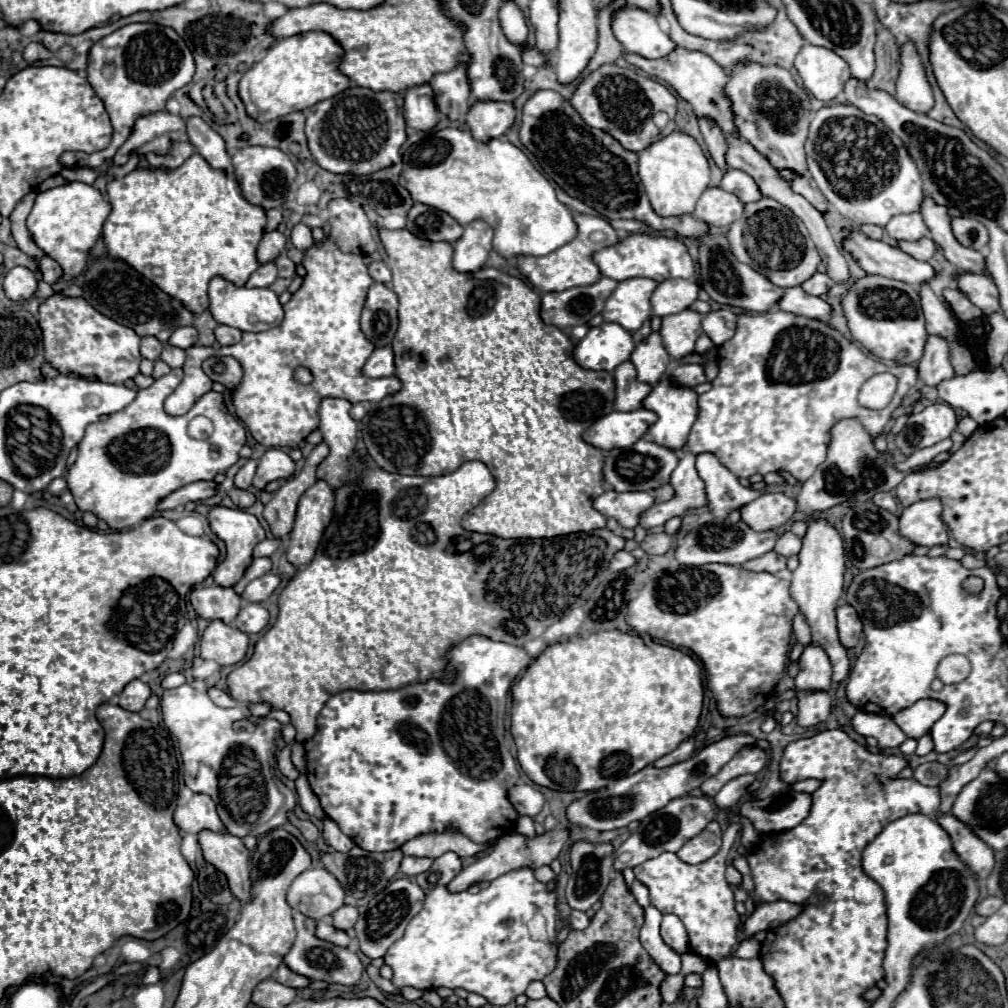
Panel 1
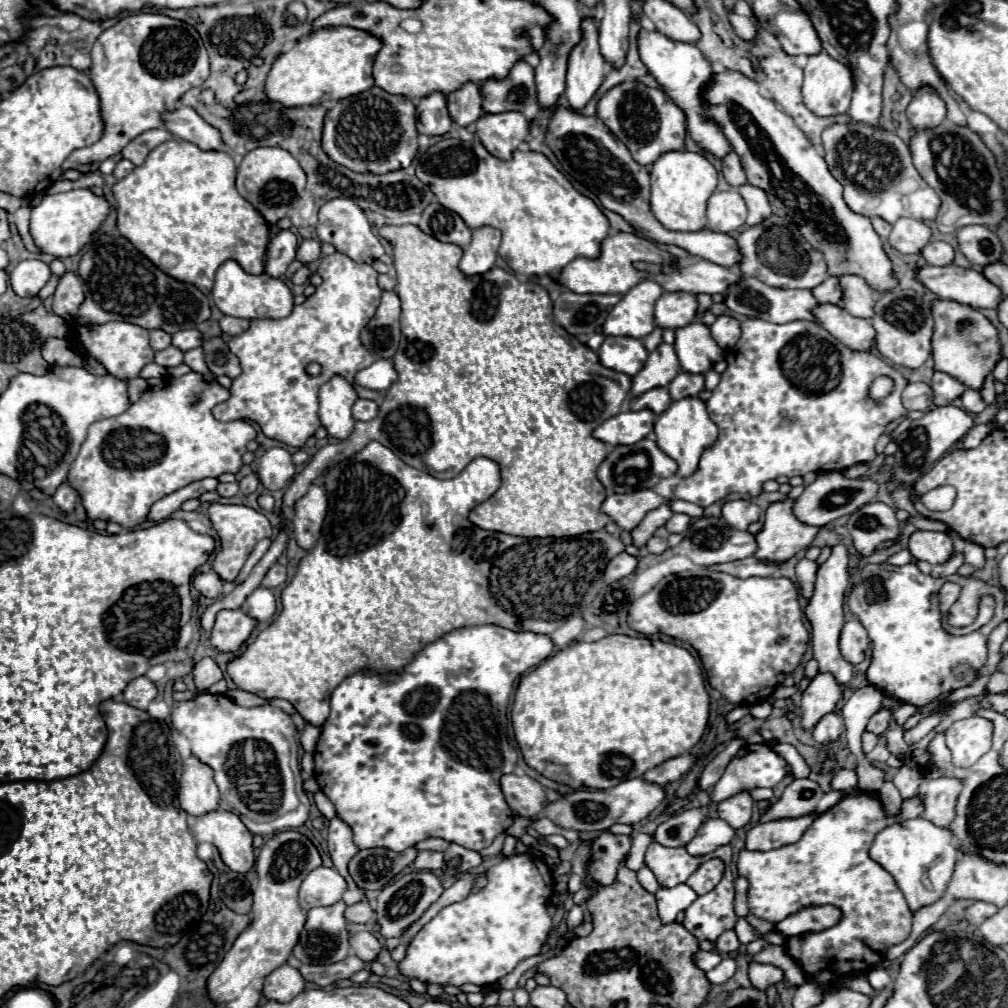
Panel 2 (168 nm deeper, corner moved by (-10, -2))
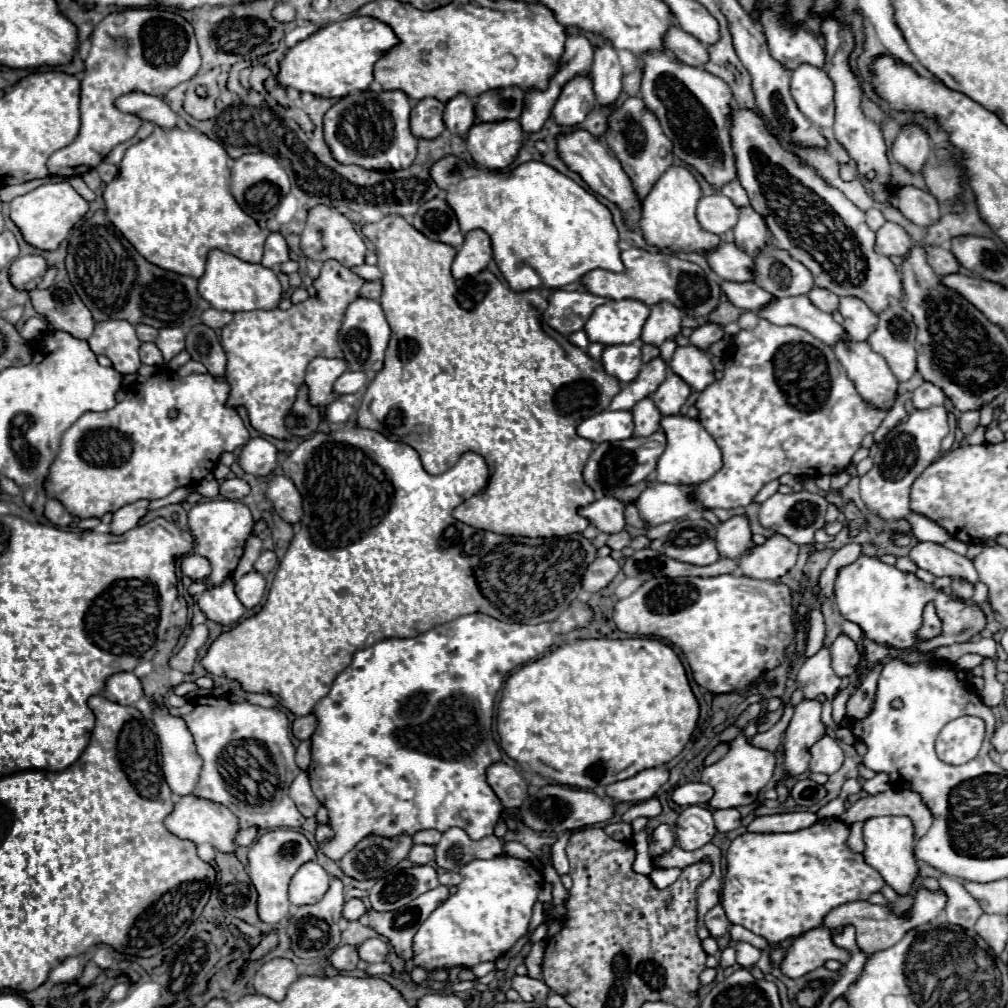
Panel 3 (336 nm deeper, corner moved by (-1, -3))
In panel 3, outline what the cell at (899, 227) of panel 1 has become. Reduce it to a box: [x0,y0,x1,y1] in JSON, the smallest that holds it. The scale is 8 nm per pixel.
[876,222,912,256]

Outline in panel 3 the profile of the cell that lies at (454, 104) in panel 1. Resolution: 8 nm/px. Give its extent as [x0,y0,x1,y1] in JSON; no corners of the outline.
[444,94,474,136]

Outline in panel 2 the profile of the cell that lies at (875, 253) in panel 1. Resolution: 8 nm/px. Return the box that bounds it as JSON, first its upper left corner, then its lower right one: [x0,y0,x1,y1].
[915,265,1003,309]

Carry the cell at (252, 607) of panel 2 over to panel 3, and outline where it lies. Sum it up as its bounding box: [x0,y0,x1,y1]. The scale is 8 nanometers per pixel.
[236,570,266,608]

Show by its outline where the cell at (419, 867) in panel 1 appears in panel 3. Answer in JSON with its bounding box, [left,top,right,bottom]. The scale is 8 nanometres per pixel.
[408,844,434,864]

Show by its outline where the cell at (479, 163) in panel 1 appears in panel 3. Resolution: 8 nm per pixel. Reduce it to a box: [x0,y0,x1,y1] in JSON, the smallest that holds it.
[432,156,624,292]

